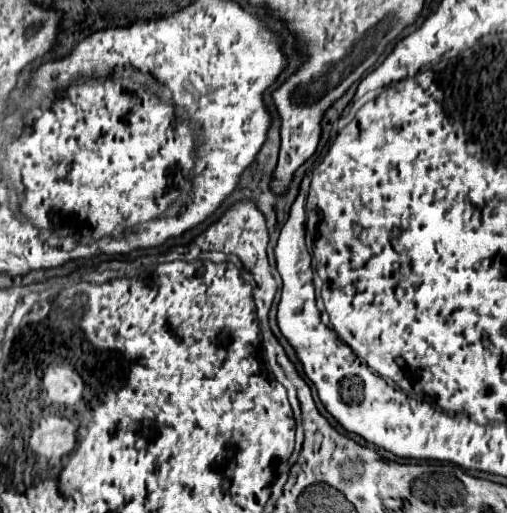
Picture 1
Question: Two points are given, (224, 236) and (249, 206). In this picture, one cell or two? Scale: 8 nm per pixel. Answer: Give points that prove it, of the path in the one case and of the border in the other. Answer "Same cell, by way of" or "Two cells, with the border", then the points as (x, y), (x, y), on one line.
Same cell, by way of (233, 223)

